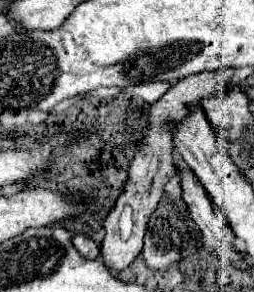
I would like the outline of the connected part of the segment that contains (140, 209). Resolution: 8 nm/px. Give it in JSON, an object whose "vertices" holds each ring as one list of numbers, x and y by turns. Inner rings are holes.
{"vertices":[[230,69,190,75,190,77,184,77,182,81,178,81,158,103,150,105,148,129,144,131,144,141,136,149,136,157,128,169,128,179,122,187,120,197,116,199,114,209,110,211,110,215,104,221,106,237,102,241,100,255,104,257,104,263,112,273,128,267,134,261,134,257,140,253,142,237,146,233,148,221,158,207,158,201,164,193,164,185,166,185,168,177,174,175,174,143,172,143,170,121,180,121,188,113,188,109,186,109,188,103,200,103,204,93,214,95,230,83,234,83]]}

